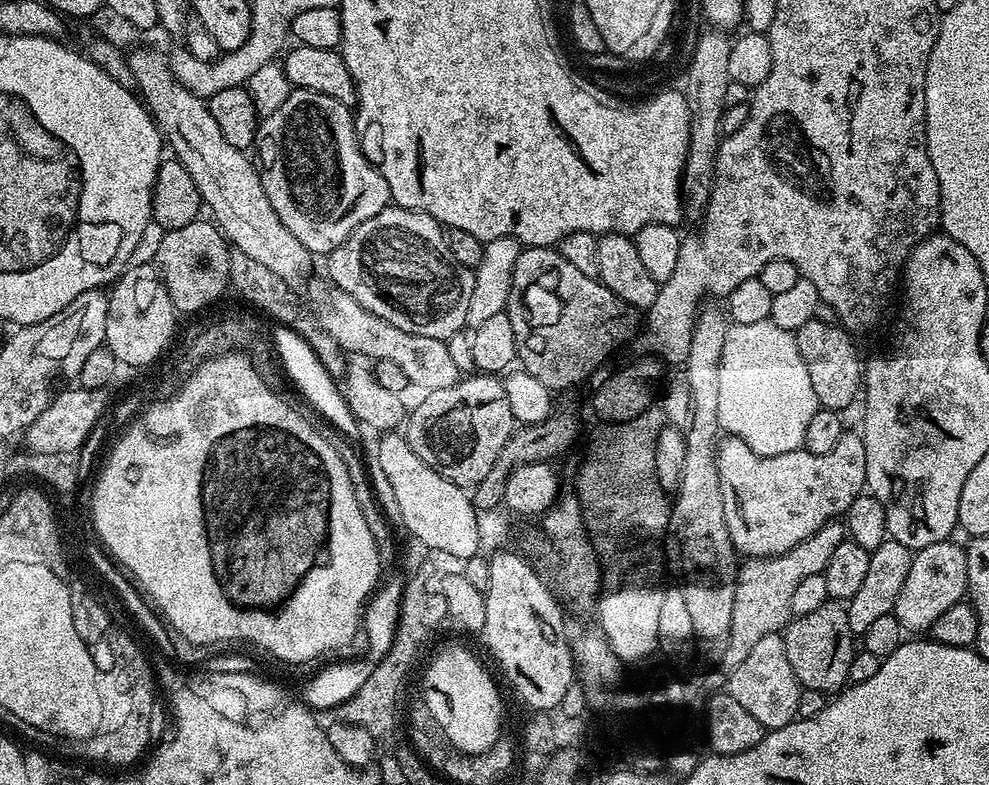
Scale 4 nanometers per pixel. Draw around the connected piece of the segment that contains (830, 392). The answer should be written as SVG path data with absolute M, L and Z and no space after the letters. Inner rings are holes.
M817 318L806 322L794 333L798 342L798 354L802 354L802 362L806 362L806 374L810 374L810 382L814 385L812 396L818 398L820 407L843 413L852 403L857 403L862 392L862 359L856 353L853 337L839 323L831 319Z

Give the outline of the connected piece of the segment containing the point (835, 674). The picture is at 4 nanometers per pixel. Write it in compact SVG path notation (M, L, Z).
M829 602L818 606L818 610L810 610L810 614L802 614L788 621L788 627L782 633L786 646L786 659L798 678L801 688L809 688L825 694L836 694L848 684L850 662L858 648L854 646L854 637L850 630L850 618L847 607L840 602Z

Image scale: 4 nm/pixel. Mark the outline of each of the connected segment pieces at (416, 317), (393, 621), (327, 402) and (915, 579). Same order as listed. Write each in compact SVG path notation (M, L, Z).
M389 206L384 208L378 214L374 214L374 218L370 218L366 222L362 222L348 237L346 242L342 242L342 246L338 246L333 252L327 253L328 260L328 276L335 287L345 291L354 300L358 301L366 310L372 311L378 318L385 319L391 326L396 326L400 330L408 331L412 335L425 335L429 338L451 341L452 335L467 325L467 310L470 303L471 291L474 290L473 269L463 268L461 264L456 263L455 258L450 254L450 250L446 246L446 238L444 237L445 229L434 218L430 218L430 214L425 212L415 212L412 208L398 208Z
M402 575L392 579L387 583L385 581L376 592L374 592L365 605L365 613L362 617L362 632L366 634L366 644L368 646L368 656L366 658L358 658L356 660L348 660L346 662L336 662L320 671L318 671L308 682L304 688L304 696L302 695L303 703L309 708L319 710L334 710L342 702L348 701L362 688L363 683L366 682L370 675L373 674L374 666L386 656L390 646L393 645L394 634L397 630L398 614L401 612L401 600L404 597L404 586L406 580Z
M278 324L271 331L272 343L279 356L285 377L298 388L305 400L322 416L333 428L338 429L344 436L351 440L358 439L362 426L353 416L349 404L345 401L341 387L330 371L320 362L314 350L307 344L307 340L301 337L293 329Z
M949 538L942 542L930 542L930 546L922 546L915 549L910 571L906 574L906 582L898 594L898 602L894 602L892 615L898 618L898 622L908 634L931 633L934 621L937 620L950 606L961 603L968 591L968 575L966 574L966 548L963 543L955 544L955 539Z

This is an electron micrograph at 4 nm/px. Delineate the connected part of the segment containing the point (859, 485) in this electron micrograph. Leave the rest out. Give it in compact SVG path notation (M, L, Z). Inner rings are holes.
M846 430L838 438L830 454L810 454L803 448L793 452L759 456L750 450L737 436L725 435L716 446L718 482L722 486L722 510L726 510L726 530L730 530L730 542L741 557L761 560L767 556L781 556L806 538L810 538L824 524L843 517L850 502L858 498L866 488L866 446L859 431Z

